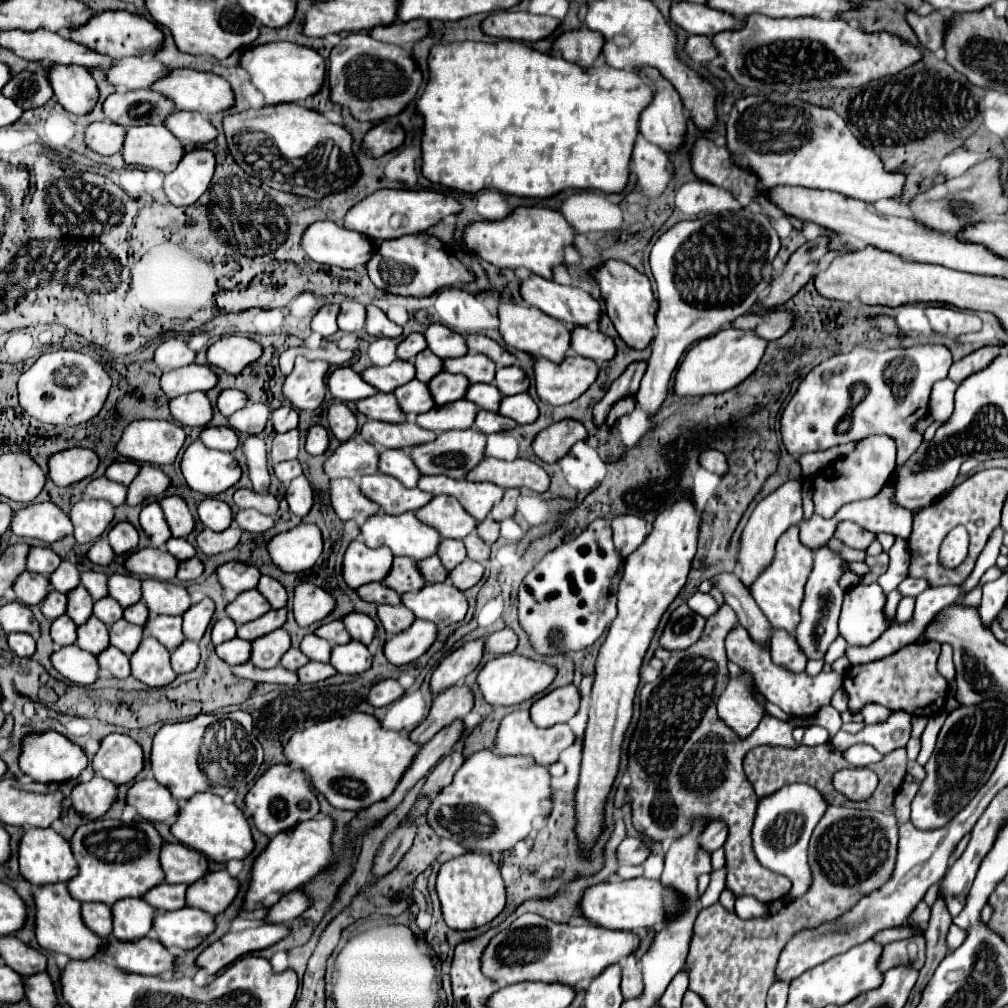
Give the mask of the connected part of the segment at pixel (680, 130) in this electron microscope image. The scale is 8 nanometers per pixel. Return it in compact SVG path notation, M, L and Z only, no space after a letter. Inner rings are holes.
M653 67L641 71L655 87L651 103L639 115L639 131L643 137L665 151L675 151L683 143L685 115L683 103L673 85Z

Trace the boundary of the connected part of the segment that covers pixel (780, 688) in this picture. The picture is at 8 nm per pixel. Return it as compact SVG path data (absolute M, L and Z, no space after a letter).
M741 625L733 627L731 633L725 639L725 649L727 649L727 657L731 663L739 665L743 671L751 673L755 687L759 689L759 693L763 693L771 703L775 703L777 707L781 707L785 713L789 713L791 717L799 717L799 719L811 719L817 715L817 711L825 705L831 705L831 697L835 695L837 689L843 687L843 679L841 675L837 675L835 671L821 671L817 677L809 677L807 673L785 673L785 669L779 669L777 665L773 665L771 661L771 645L769 643L757 643L751 639L751 635L747 633L747 629L743 629Z

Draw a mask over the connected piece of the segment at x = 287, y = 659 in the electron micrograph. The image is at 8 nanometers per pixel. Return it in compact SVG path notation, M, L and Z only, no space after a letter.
M291 647L283 657L281 657L281 667L285 667L285 669L289 669L289 671L297 671L299 667L303 667L305 663L307 663L309 659L299 651L299 649L295 649L295 647Z

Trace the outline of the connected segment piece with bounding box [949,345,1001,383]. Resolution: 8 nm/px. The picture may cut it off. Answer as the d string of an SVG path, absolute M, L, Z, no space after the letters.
M985 345L985 347L977 349L977 351L965 355L963 359L959 359L959 361L955 361L955 363L951 365L951 369L949 369L949 379L955 381L955 383L961 383L961 381L963 381L965 377L969 377L971 373L983 369L983 365L989 365L991 359L997 357L999 353L1001 353L999 347L995 347L995 345Z

